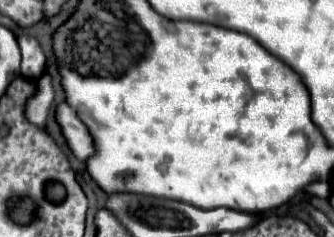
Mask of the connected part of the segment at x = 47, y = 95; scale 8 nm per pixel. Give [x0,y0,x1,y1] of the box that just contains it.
[24,75,54,127]

